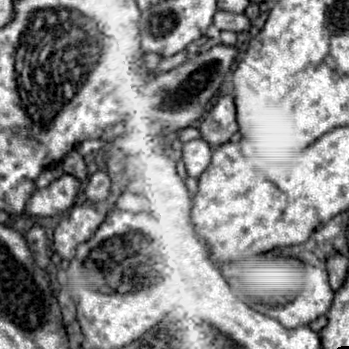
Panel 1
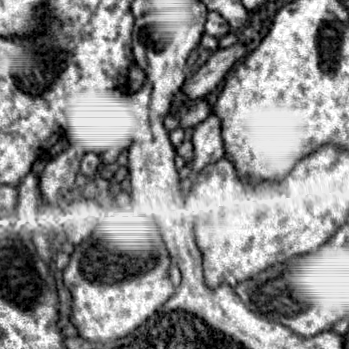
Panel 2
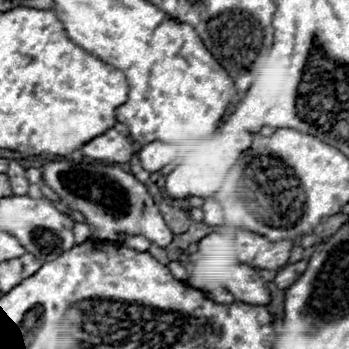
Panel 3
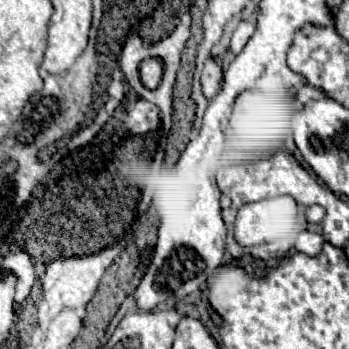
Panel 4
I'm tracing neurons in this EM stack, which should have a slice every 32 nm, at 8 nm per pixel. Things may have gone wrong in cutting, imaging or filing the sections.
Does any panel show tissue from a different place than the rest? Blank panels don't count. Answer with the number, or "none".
4

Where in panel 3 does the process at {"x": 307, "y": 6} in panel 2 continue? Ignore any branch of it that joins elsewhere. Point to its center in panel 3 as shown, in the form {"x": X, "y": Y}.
{"x": 18, "y": 81}

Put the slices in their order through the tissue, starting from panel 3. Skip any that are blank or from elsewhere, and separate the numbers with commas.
3, 1, 2

